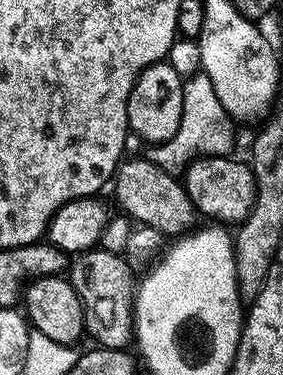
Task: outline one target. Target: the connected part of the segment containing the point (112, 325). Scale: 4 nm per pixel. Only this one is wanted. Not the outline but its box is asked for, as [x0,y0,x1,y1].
[66,248,134,350]

